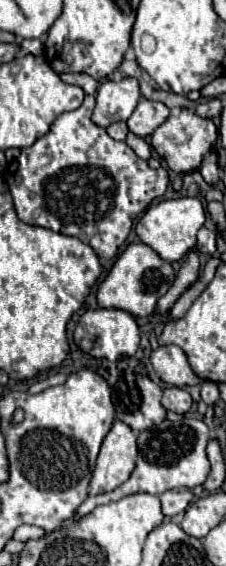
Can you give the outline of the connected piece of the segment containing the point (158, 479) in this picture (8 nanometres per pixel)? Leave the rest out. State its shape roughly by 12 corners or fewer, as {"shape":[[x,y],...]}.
{"shape":[[196,418],[138,434],[130,478],[88,496],[76,518],[128,494],[200,486],[208,426]]}

